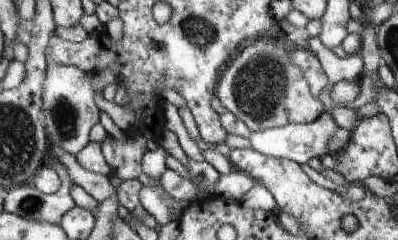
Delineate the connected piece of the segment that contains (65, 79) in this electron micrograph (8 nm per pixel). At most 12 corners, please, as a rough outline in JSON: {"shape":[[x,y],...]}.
{"shape":[[48,64],[50,146],[76,155],[102,117],[92,79]]}

